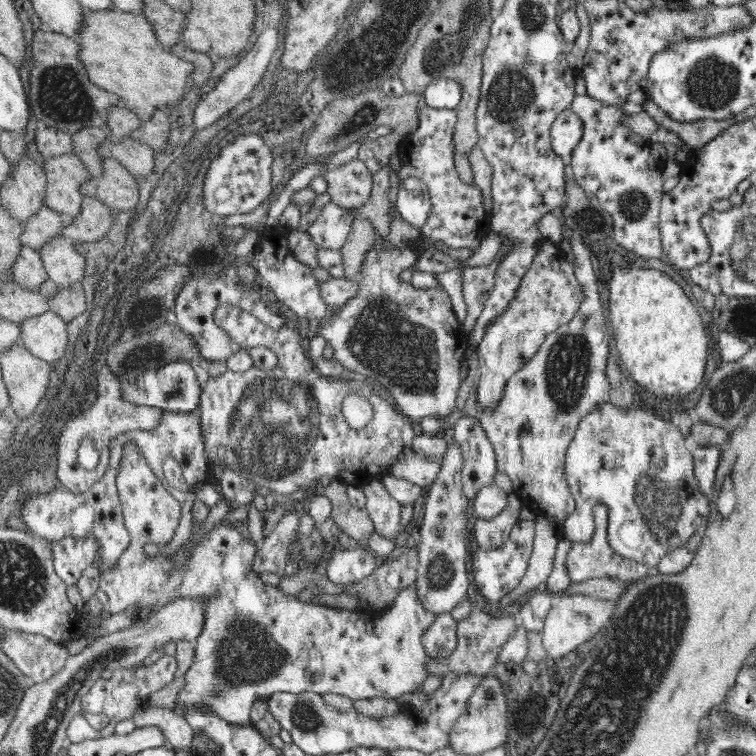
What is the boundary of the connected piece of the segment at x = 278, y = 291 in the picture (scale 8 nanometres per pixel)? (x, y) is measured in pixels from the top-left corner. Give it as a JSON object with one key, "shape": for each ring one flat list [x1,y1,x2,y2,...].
{"shape":[[285,228,265,229,259,234,254,257,254,267,260,273,260,281,270,286,276,295,277,302,288,307,300,319,322,320,326,316,326,303,319,291,320,282,311,274,304,264,297,260,288,245,288,234]]}

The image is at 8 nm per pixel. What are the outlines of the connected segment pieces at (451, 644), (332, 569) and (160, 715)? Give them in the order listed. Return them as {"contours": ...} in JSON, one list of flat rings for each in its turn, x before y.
{"contours":[[[450,612,438,614,434,622,422,633,421,643,426,654,432,659,447,657,457,645,458,621]],[[359,547,336,552,322,571,332,582,345,587,372,574,378,564,380,559,370,549]],[[147,703,138,709,133,720,136,722,137,728,154,726,160,729,164,737,172,743,174,752,178,748,183,750,192,748,193,729,183,716,179,716,175,712,174,708,152,707]]]}

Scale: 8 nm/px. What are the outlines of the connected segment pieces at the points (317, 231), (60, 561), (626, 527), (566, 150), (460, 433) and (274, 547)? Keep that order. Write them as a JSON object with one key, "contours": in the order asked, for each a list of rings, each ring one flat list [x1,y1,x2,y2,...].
{"contours":[[[329,201,307,232,320,249,341,251,348,240,352,219,354,215]],[[94,536,86,540,78,538,62,538,52,542,54,553,54,569,66,586,77,584,81,572,95,562,98,541]],[[608,401,607,403,598,405,590,414,580,419,565,456,565,478,569,484,571,496,575,498,575,510,563,520,562,534,564,538,570,542,590,541,593,528,593,508,598,504,603,504,608,511,607,535,608,543,610,543,612,550,624,558,635,560,647,566,656,566,663,556,675,551,676,548,684,547,696,530,702,531,704,529,710,517,710,498,699,489,693,471,693,456,690,450,684,445,684,438,680,433,680,429,671,420,666,421,662,418,658,418,654,412,641,406,638,401,630,405,627,409,618,407,618,405]],[[572,109,563,110,550,127,552,150,562,159,565,176,573,176,571,167,572,151,583,135,583,122]],[[463,413,455,421,453,437,462,453,462,484,463,491,469,500,473,500,479,488,494,482,497,466,495,461,494,447,485,432,482,430,478,416,469,416]],[[290,510,282,516,282,520,279,520,272,534,265,538,262,547,258,549,260,555,252,561,251,569,254,572,257,574,276,573,280,580,287,576,284,571,288,560,287,551,289,543,293,541,295,535,300,535,298,533,299,521,300,515,294,510]]]}

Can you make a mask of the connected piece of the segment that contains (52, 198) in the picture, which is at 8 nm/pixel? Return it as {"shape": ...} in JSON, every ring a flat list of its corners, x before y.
{"shape":[[73,153,45,158,42,164,47,185,44,204,67,219,81,211,84,182,91,175,84,163]]}

